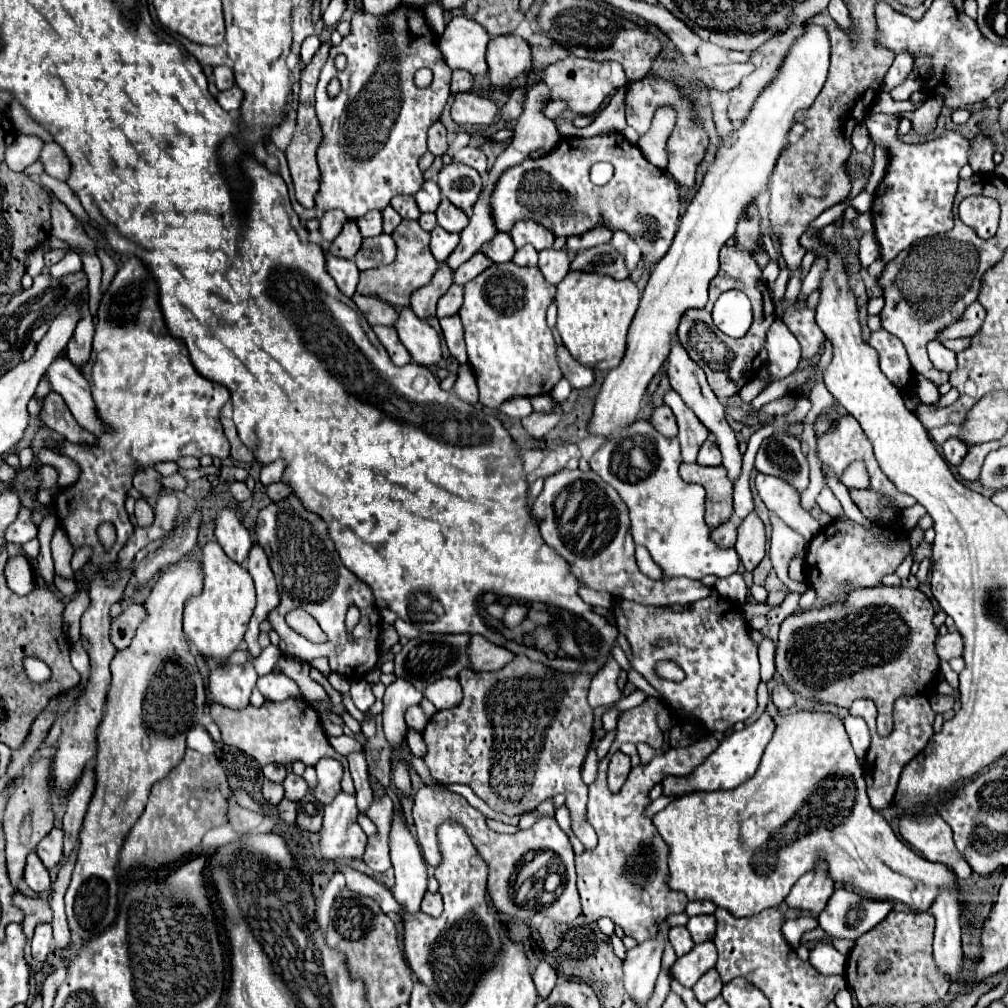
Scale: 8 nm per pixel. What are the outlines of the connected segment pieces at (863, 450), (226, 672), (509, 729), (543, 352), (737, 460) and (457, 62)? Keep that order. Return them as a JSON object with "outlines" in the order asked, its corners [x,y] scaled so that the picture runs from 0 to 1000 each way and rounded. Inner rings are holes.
{"outlines":[[[[835,412],[833,416],[827,416],[827,420],[829,420],[829,422],[825,422],[825,426],[823,426],[817,434],[813,434],[813,438],[812,438],[812,455],[815,457],[815,461],[823,463],[823,465],[833,473],[835,467],[837,467],[845,457],[857,457],[857,459],[859,459],[859,465],[861,465],[861,469],[863,469],[863,483],[865,483],[867,487],[875,489],[877,493],[883,493],[885,499],[891,501],[893,505],[905,503],[909,497],[905,497],[905,493],[893,489],[893,487],[877,473],[877,469],[875,469],[871,457],[869,457],[869,453],[867,453],[867,449],[865,449],[865,439],[861,439],[861,434],[859,434],[857,428],[853,426],[853,420],[849,420],[845,412]]],[[[250,658],[214,662],[208,666],[206,686],[214,697],[220,697],[228,703],[242,703],[248,695],[254,674],[256,670]]],[[[514,650],[496,666],[470,668],[458,664],[454,674],[460,684],[458,697],[448,703],[433,705],[419,727],[425,739],[421,757],[425,759],[429,771],[433,771],[437,777],[464,779],[490,805],[502,809],[514,809],[532,803],[542,791],[558,787],[562,789],[562,799],[567,809],[569,828],[579,836],[581,842],[591,840],[591,826],[581,816],[583,781],[575,771],[577,757],[589,731],[589,703],[581,695],[587,672],[583,668],[556,668],[552,664],[544,664],[538,658],[526,656],[522,650]],[[488,717],[494,717],[494,731],[490,729]]],[[[490,261],[472,277],[460,283],[460,303],[454,309],[460,320],[460,340],[464,348],[464,360],[470,368],[476,400],[494,406],[508,394],[544,392],[548,384],[558,376],[558,368],[552,358],[552,340],[546,324],[542,322],[542,307],[550,299],[552,285],[544,283],[534,265],[514,265],[512,261]]],[[[667,338],[667,348],[665,348],[665,354],[663,354],[663,360],[661,360],[661,370],[665,374],[667,386],[677,394],[677,398],[690,410],[690,414],[700,422],[700,426],[710,434],[710,439],[712,439],[712,443],[716,447],[716,453],[718,453],[718,459],[716,461],[722,465],[722,473],[726,477],[730,477],[734,473],[734,469],[736,469],[736,451],[732,447],[730,432],[724,426],[724,422],[720,420],[718,402],[706,390],[706,386],[704,386],[704,382],[700,378],[698,368],[683,354],[683,350],[679,348],[679,344],[673,338]]],[[[462,15],[448,17],[437,37],[437,51],[440,53],[446,68],[462,68],[470,76],[484,74],[482,64],[482,45],[486,37],[484,31]]]]}

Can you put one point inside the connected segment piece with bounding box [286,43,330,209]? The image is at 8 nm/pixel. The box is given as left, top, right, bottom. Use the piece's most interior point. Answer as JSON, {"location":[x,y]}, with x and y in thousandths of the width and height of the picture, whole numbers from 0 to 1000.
{"location":[299,152]}

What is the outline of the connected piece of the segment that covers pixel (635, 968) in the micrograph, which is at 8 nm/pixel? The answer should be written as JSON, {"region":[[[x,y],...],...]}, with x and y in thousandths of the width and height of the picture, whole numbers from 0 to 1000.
{"region":[[[653,924],[653,928],[647,930],[647,934],[635,936],[621,947],[619,979],[621,985],[627,989],[627,993],[631,993],[633,997],[641,999],[641,993],[649,983],[649,975],[655,965],[657,943],[659,943],[659,930]]]}

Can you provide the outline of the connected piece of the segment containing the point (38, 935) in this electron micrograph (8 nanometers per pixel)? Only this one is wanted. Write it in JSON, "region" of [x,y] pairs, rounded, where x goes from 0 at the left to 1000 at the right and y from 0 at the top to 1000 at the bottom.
{"region":[[[50,916],[36,918],[30,938],[32,938],[32,949],[36,953],[46,953],[46,947],[48,947],[52,938],[52,920],[50,920]]]}

